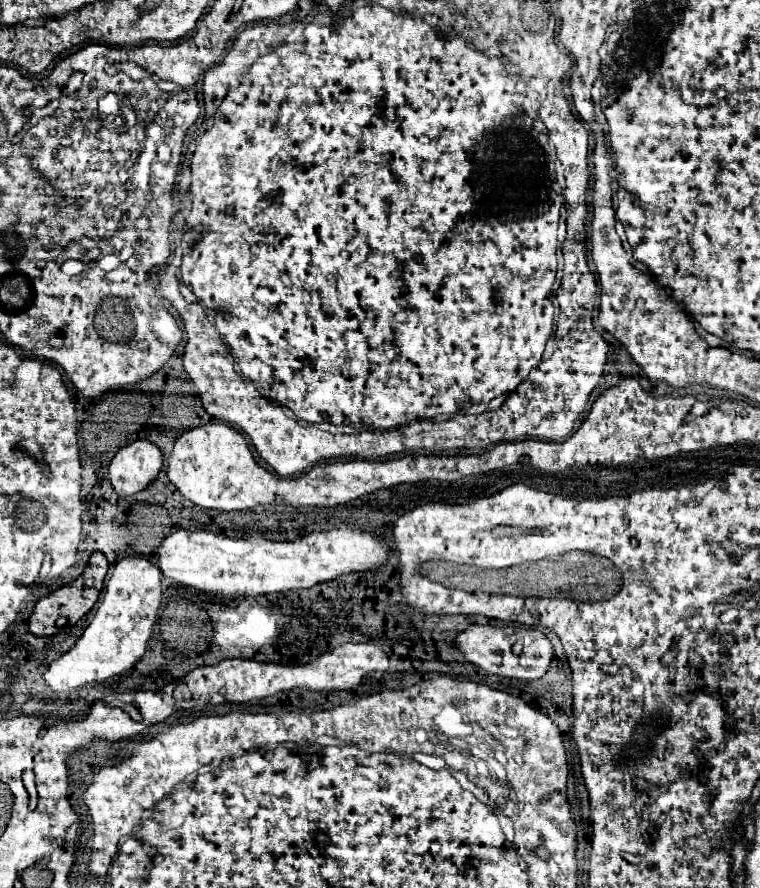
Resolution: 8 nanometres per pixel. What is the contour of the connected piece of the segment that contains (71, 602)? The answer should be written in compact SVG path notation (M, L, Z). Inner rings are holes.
M94 552L90 556L90 562L88 566L84 568L84 572L70 584L50 592L48 596L40 598L28 618L28 628L34 636L52 636L58 632L56 628L56 618L64 616L68 620L68 624L76 624L84 614L90 612L90 608L96 604L98 600L98 594L102 590L102 584L104 584L104 578L106 578L106 570L108 570L108 562L106 562L106 556L102 552Z

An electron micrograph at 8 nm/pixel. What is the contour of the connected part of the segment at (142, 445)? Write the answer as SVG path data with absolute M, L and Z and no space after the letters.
M134 440L116 452L108 466L108 474L118 496L132 496L154 482L160 468L160 448L148 440Z

